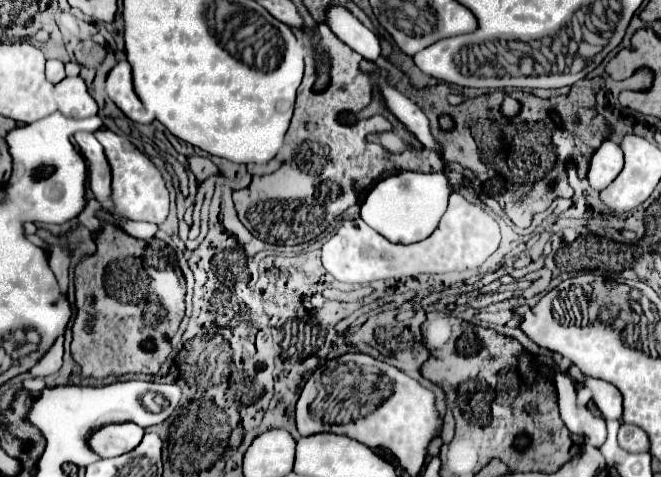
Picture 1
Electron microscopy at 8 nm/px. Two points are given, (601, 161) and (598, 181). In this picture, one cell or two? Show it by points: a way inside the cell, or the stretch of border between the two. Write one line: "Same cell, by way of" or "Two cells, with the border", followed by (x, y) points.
Same cell, by way of (598, 171)

